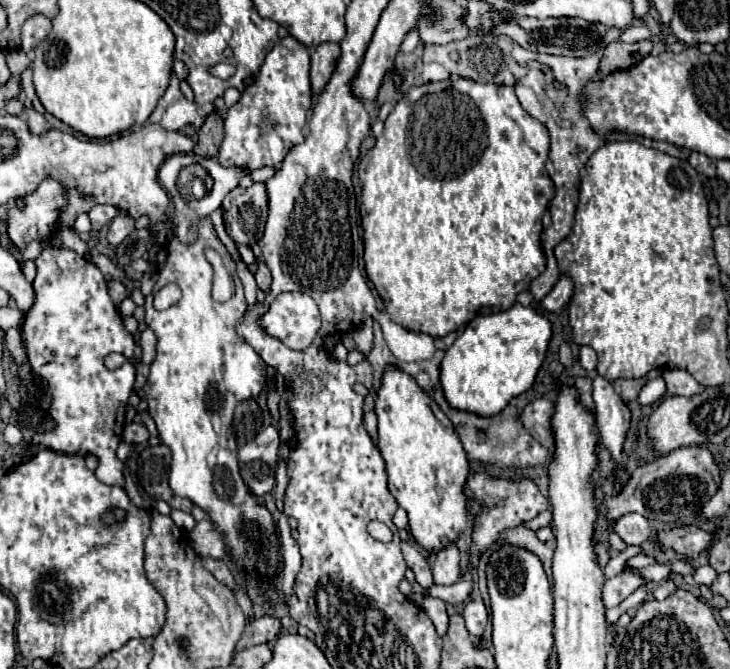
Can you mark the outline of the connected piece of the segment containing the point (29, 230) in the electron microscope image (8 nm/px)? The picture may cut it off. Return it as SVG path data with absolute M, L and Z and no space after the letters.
M47 178L35 194L25 196L25 208L19 210L15 206L9 208L9 218L7 218L7 230L11 242L19 248L25 250L25 246L33 238L41 236L51 236L53 228L59 220L59 208L67 202L67 192L59 182L53 178Z

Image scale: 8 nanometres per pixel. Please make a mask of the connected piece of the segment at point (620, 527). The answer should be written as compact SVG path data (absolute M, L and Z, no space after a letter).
M625 514L615 522L615 532L623 538L623 542L631 544L643 544L651 536L649 520L641 514Z

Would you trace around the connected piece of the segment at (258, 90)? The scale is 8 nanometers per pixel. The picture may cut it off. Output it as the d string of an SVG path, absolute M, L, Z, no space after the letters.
M287 36L267 54L259 78L241 94L239 102L227 110L225 140L219 148L217 162L221 166L237 166L245 170L279 166L291 146L305 140L303 128L309 108L309 50L293 36Z

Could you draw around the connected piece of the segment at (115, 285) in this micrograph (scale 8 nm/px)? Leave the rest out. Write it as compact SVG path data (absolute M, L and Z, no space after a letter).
M109 280L107 290L109 290L109 296L115 302L115 306L119 306L125 300L125 286L119 280Z

